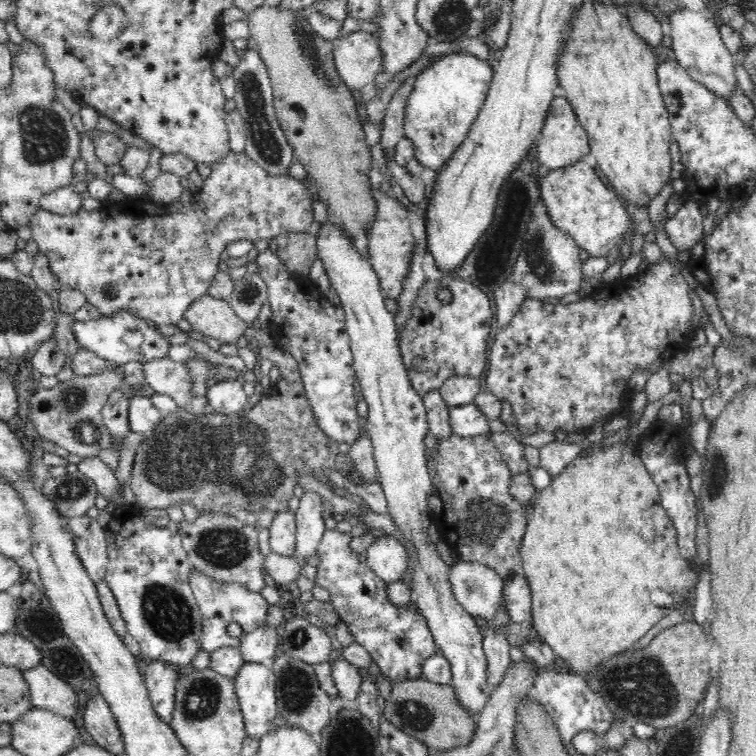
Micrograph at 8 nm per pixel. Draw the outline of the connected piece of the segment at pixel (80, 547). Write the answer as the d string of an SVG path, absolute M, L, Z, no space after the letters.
M87 515L71 517L66 520L67 528L72 532L76 543L76 553L95 583L105 578L109 556L108 542L104 528L96 519Z

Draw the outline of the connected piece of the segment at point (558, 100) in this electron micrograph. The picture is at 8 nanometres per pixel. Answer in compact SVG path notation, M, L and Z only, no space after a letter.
M560 92L558 96L552 99L550 112L548 112L544 127L534 147L538 162L550 171L581 161L590 152L586 129L580 125L573 106L563 93Z

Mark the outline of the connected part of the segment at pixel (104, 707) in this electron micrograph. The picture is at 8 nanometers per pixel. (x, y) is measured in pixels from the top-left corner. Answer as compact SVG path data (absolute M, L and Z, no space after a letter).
M101 694L88 701L82 714L82 722L85 730L100 747L115 755L124 753L122 731Z

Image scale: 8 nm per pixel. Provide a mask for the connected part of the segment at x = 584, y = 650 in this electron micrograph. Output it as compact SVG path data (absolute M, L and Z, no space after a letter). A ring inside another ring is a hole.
M624 441L607 445L599 452L590 454L590 456L576 457L568 468L564 468L564 472L552 480L550 486L540 492L536 507L527 518L527 528L519 551L523 562L523 574L531 586L533 620L530 624L538 631L540 640L548 643L554 654L558 655L560 670L576 673L584 678L586 675L593 673L599 664L607 661L610 657L630 649L630 646L636 640L640 640L670 611L685 605L691 589L695 590L698 582L698 573L691 571L689 560L686 560L680 554L676 528L673 527L670 516L662 507L658 486L645 468L644 462L638 454L637 445L635 443L625 443ZM654 589L660 589L672 595L674 602L671 607L660 608L660 606L656 606L651 602L649 599L650 593Z

